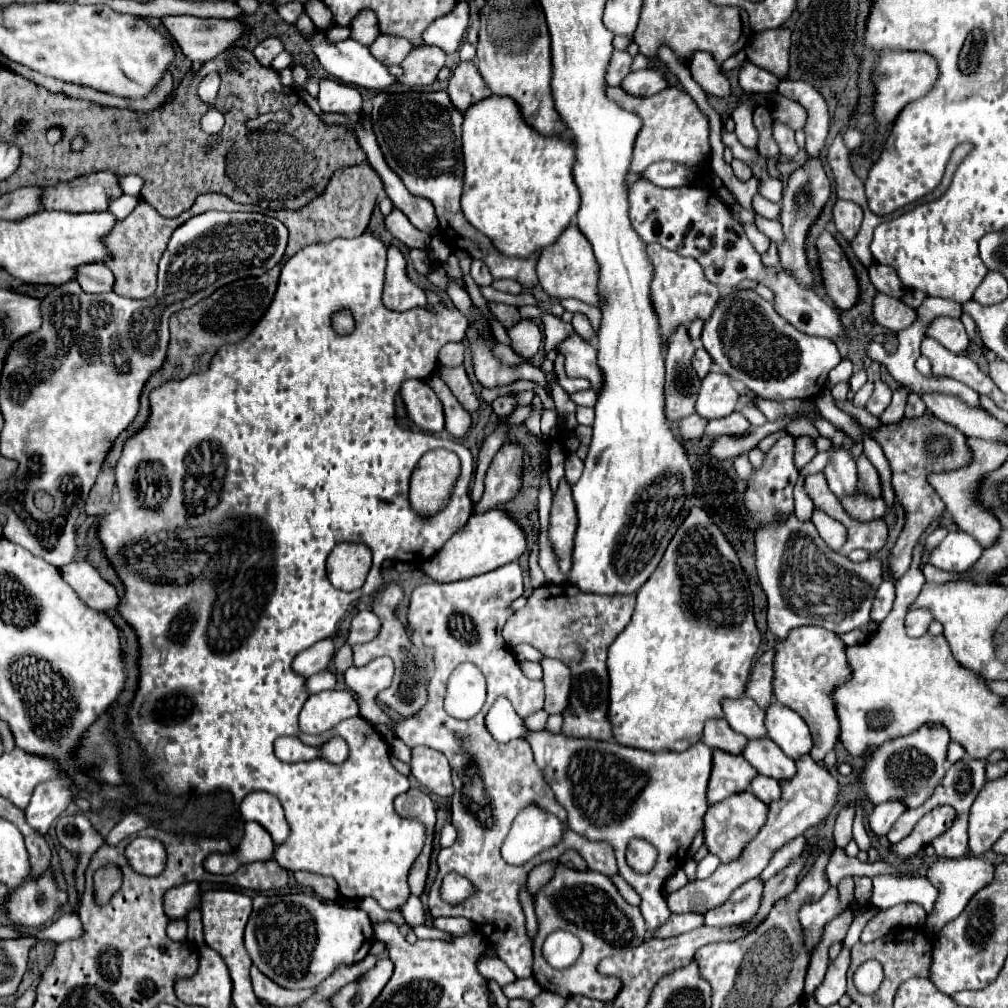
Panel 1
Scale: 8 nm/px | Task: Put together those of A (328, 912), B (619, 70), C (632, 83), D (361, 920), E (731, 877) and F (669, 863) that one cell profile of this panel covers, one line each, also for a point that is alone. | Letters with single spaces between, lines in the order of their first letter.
A D
B
C
E
F

